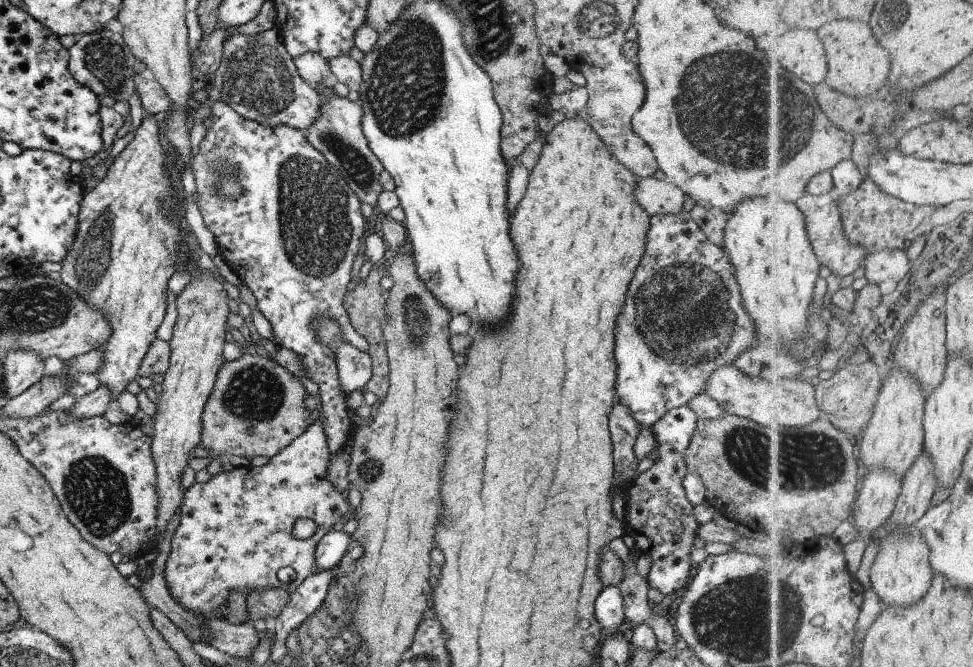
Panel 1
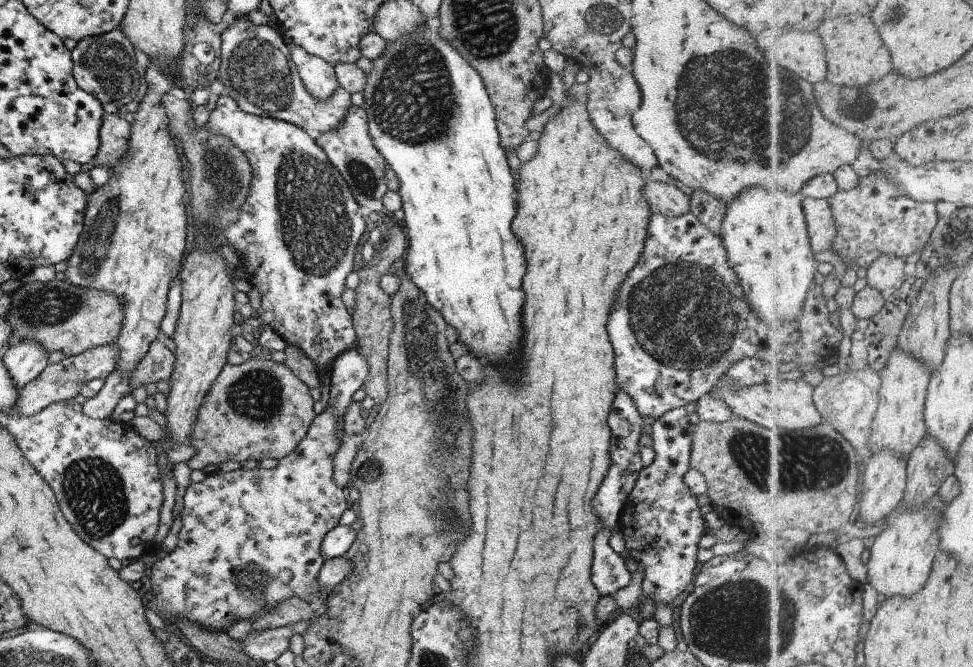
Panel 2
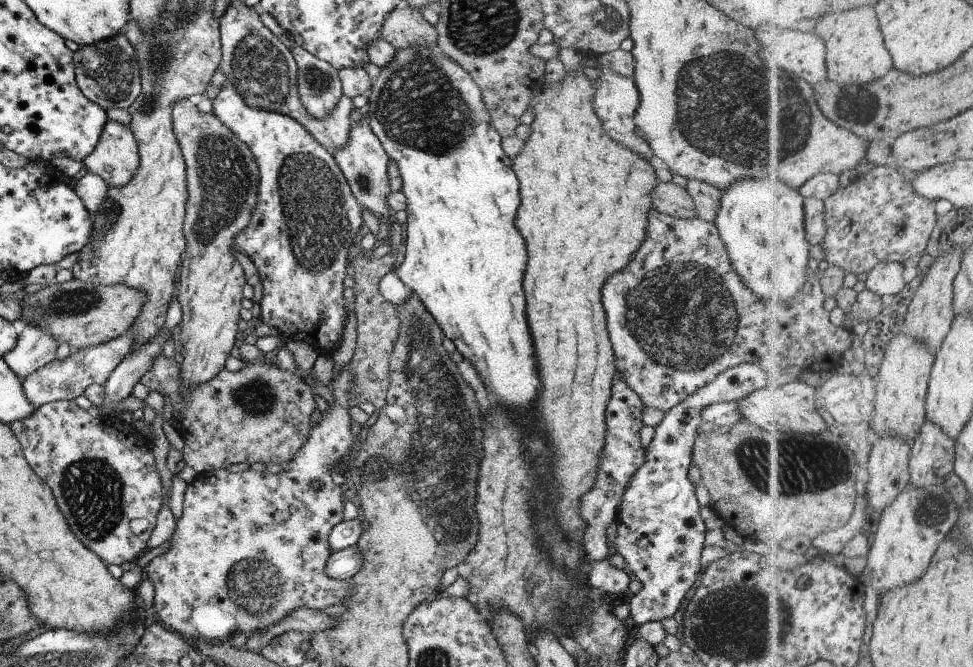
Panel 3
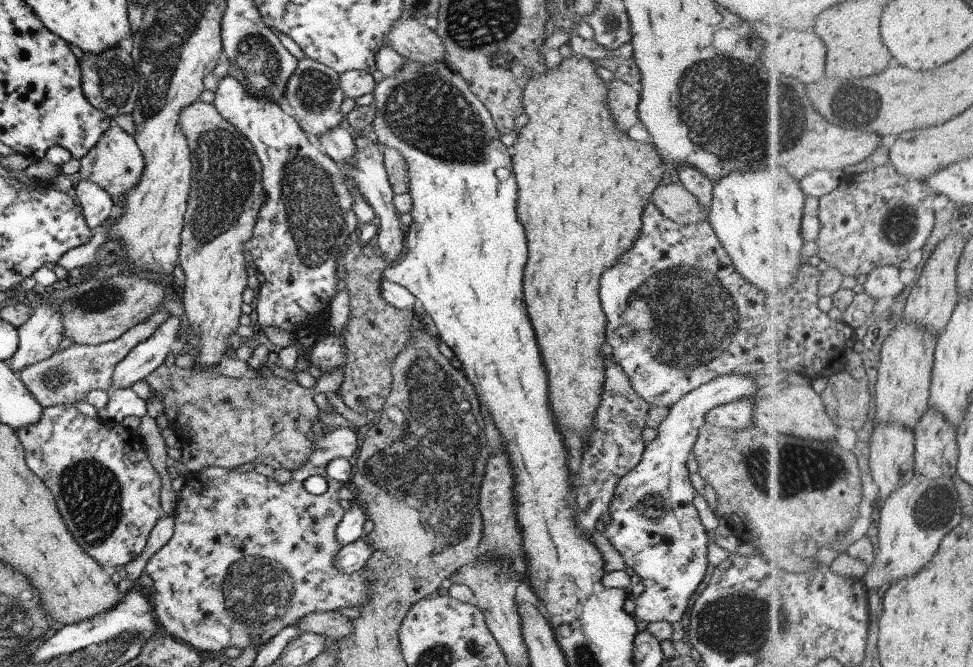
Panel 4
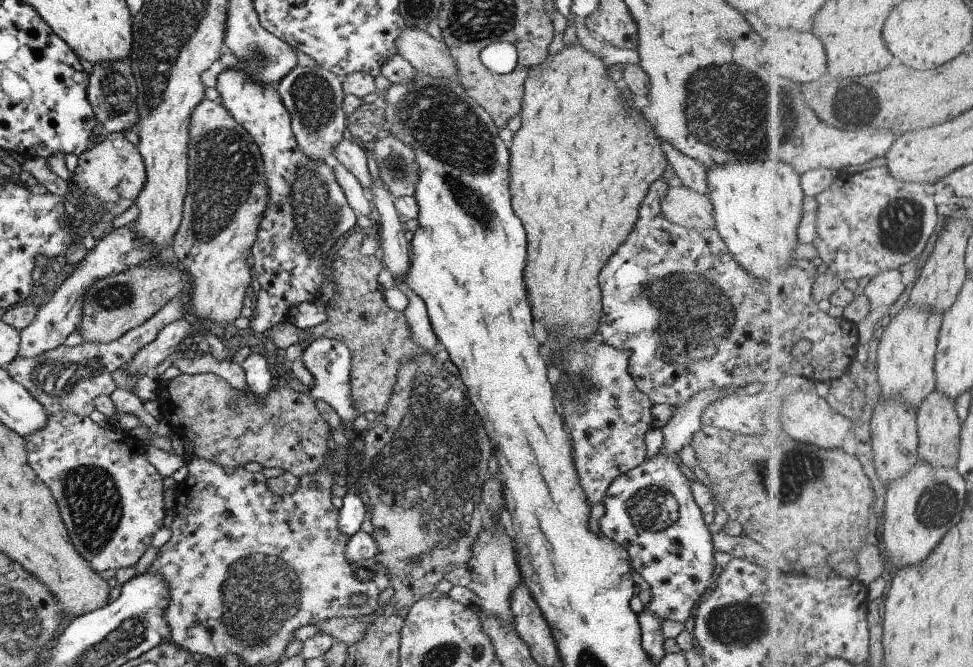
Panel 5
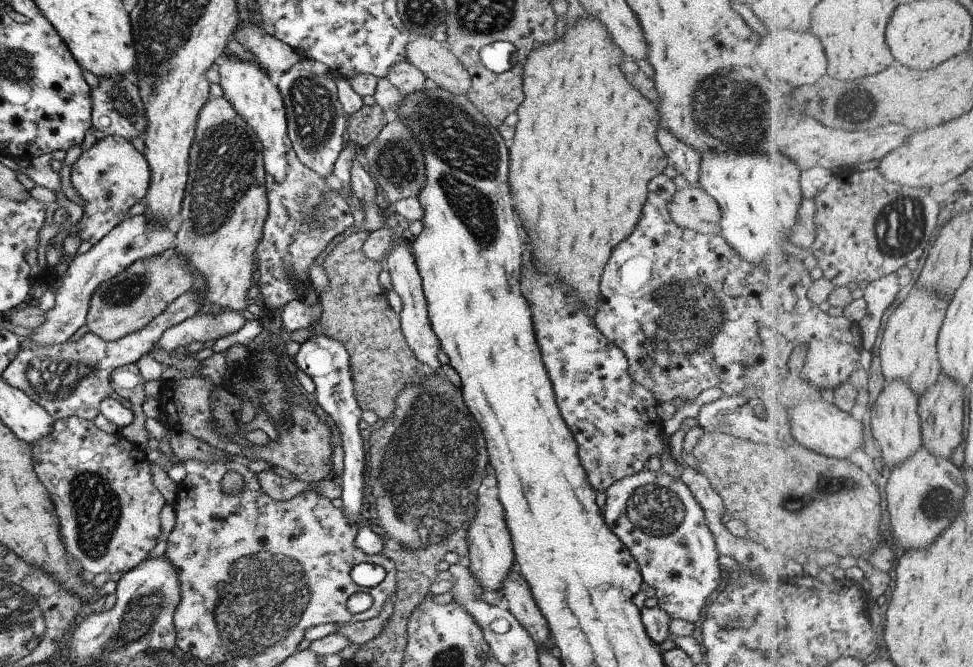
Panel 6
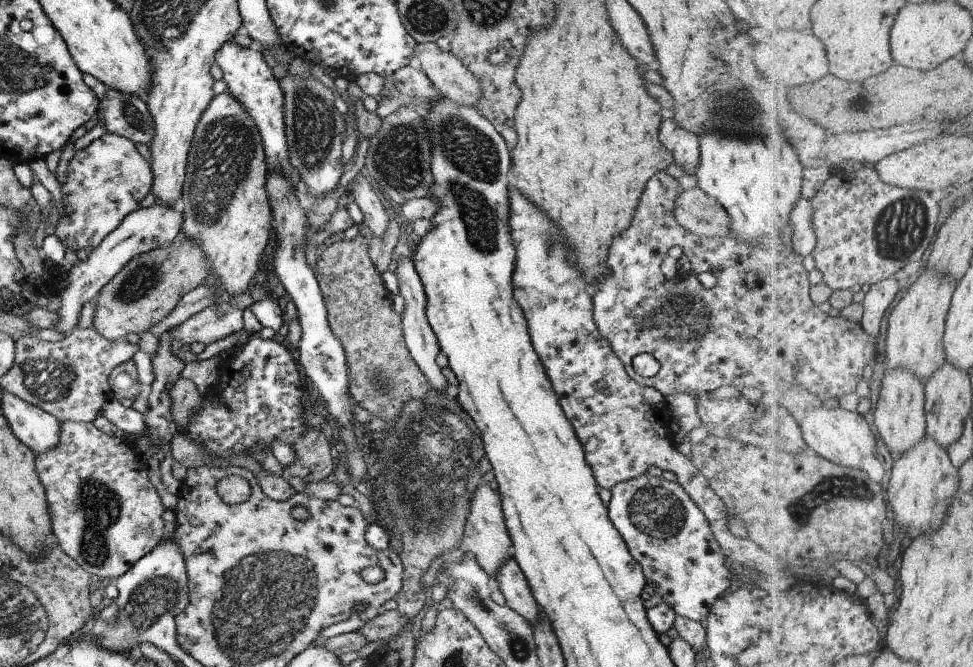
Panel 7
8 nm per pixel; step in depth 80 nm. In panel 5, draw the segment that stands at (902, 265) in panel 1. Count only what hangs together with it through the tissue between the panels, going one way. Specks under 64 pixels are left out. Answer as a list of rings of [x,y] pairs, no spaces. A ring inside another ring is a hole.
[[[893,269],[870,279],[863,294],[871,301],[872,310],[877,310],[879,306],[888,308],[891,304],[895,304],[903,292],[905,284],[901,280],[901,272]]]

